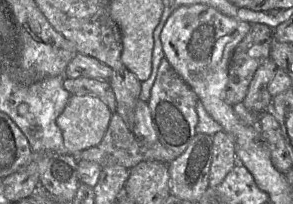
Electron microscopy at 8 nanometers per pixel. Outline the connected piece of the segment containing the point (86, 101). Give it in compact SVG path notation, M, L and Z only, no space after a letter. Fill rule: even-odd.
M71 95L56 123L69 154L96 146L105 135L112 112L98 97Z

